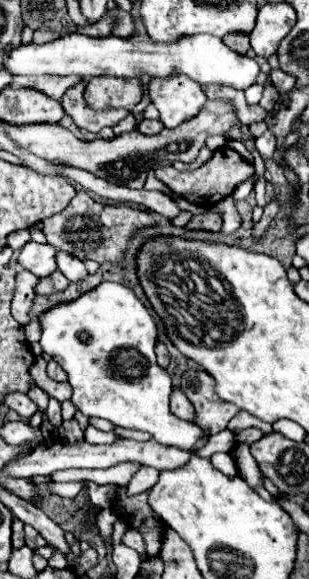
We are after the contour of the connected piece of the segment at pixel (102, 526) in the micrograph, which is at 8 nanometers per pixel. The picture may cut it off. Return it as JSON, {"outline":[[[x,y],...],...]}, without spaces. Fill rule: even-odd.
{"outline":[[[101,510],[101,512],[97,514],[97,528],[99,528],[99,534],[103,536],[107,548],[111,546],[111,532],[113,532],[113,524],[115,524],[115,520],[117,520],[115,512]]]}

